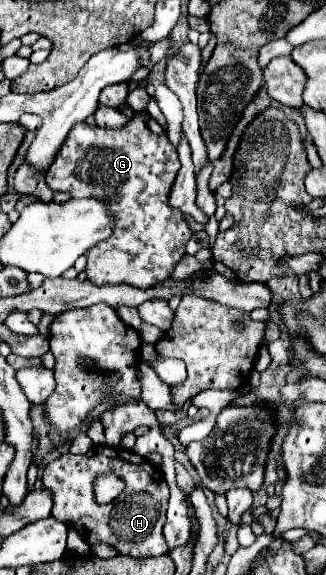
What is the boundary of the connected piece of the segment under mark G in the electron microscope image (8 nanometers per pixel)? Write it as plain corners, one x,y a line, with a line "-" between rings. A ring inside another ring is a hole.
143,112
143,114
135,114
135,118
129,120
127,126
123,126
123,128
119,128
119,130
105,130
105,128
99,128
99,126
91,128
91,126
87,126
85,122
83,122
83,124
75,124
75,128
71,128
67,140
63,142
61,152
57,154
55,162
51,164
46,175
46,183
53,192
67,192
71,198
91,198
91,196
95,196
95,200
99,198
99,200
107,200
107,204
111,204
111,216
115,216
115,232
111,232
111,236
109,236
107,240
95,244
95,248
87,250
87,254
85,254
85,258
87,258
87,268
85,268
87,280
93,282
93,284
97,284
97,286
103,286
103,284
129,284
129,286
135,286
135,288
151,288
151,286
159,284
159,280
167,280
167,276
171,276
173,268
177,266
177,262
185,256
185,246
187,246
187,242
191,240
191,236
195,234
195,232
189,228
187,220
183,218
183,212
179,212
177,208
171,208
171,206
169,206
171,184
175,182
175,176
177,176
179,168
181,168
179,158
177,158
177,150
175,150
175,146
171,146
167,134
161,134
161,136
153,134
153,132
147,128
147,122
145,122
145,120
147,120
147,114
145,114
145,112

